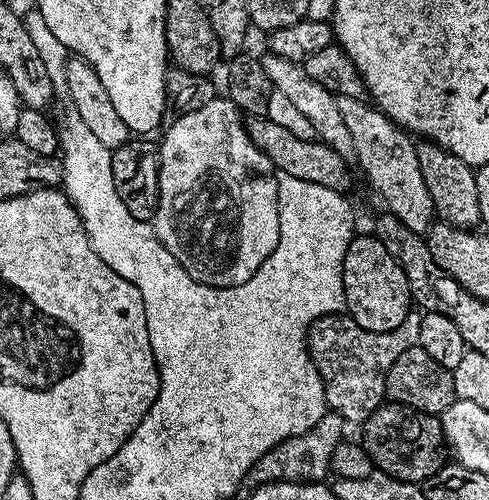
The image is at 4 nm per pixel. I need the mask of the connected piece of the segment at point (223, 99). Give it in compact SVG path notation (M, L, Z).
M217 95L212 100L207 101L198 111L190 111L190 115L182 115L178 120L171 122L163 130L164 142L161 140L158 145L160 154L160 202L156 208L154 218L154 228L158 239L178 259L178 263L192 277L194 281L200 281L203 285L214 285L217 289L225 289L231 285L241 285L246 283L262 267L262 263L278 247L280 238L280 204L278 203L278 183L276 182L277 169L272 166L270 159L250 139L250 135L244 126L245 118L233 101L229 101L227 96Z

